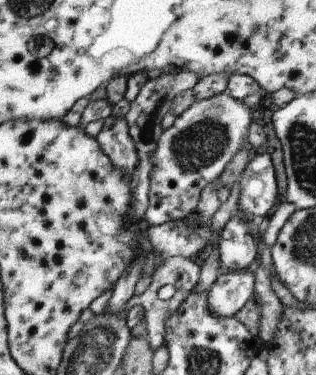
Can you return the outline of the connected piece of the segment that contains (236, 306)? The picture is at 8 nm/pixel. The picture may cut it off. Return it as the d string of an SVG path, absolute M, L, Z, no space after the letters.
M233 271L220 276L208 290L208 309L218 317L231 318L254 297L255 276L244 271Z

